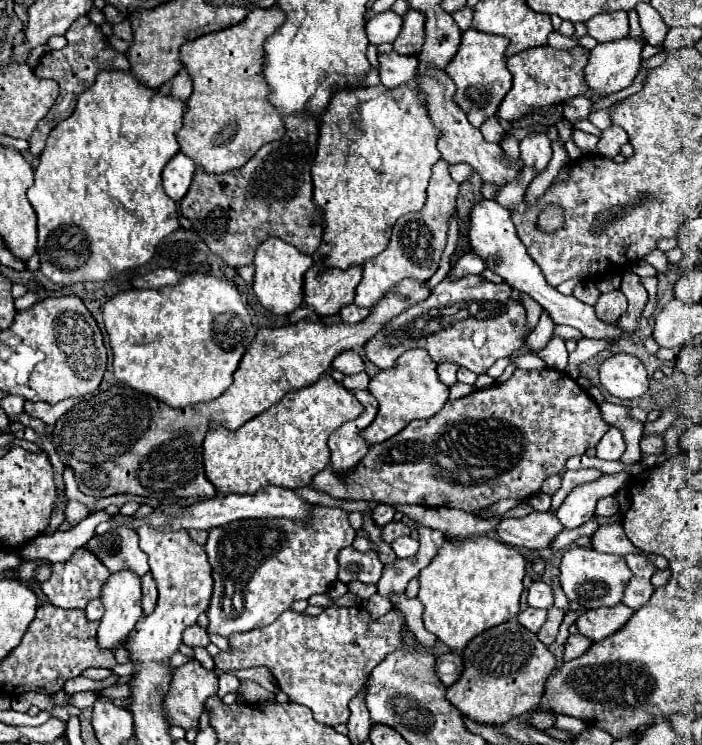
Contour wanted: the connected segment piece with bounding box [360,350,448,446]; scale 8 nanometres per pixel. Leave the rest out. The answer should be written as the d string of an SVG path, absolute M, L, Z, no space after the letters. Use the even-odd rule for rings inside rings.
M426 350L404 352L394 368L382 370L378 376L370 380L370 392L378 400L378 414L374 422L360 432L368 446L390 440L400 430L404 430L412 420L432 418L448 400L448 388L438 380L436 362L428 358Z

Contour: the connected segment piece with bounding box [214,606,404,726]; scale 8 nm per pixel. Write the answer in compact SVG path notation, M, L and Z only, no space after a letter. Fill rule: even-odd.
M330 606L318 616L286 610L276 618L276 622L230 638L234 652L220 652L214 662L216 670L220 668L222 672L268 666L278 680L280 690L292 702L308 706L316 722L338 726L348 722L348 702L366 682L372 668L380 664L392 650L402 648L402 626L404 616L394 610L390 610L380 620L372 620L360 606Z

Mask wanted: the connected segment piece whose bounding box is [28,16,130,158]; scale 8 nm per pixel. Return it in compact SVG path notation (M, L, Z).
M88 16L78 18L78 20L68 28L68 32L66 32L64 36L66 36L68 44L66 44L62 50L50 50L50 52L46 52L46 54L40 58L38 66L34 68L34 74L36 74L38 78L52 78L52 80L56 80L56 82L60 84L60 94L58 94L56 104L52 106L52 110L48 112L48 116L46 116L44 120L40 120L40 124L36 126L36 130L32 132L32 136L28 138L28 142L30 142L30 148L28 148L28 150L30 150L30 154L32 154L34 158L38 158L38 156L42 154L50 130L52 130L58 122L66 120L66 118L72 114L78 96L80 96L84 90L88 90L88 88L96 82L96 76L98 76L102 70L116 70L116 72L128 72L128 70L130 70L130 64L128 64L126 54L120 54L120 52L112 50L112 48L108 46L106 36L100 34L98 26L94 26L94 24L88 20Z

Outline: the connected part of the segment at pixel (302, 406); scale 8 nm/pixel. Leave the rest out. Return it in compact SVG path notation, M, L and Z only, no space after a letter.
M324 374L318 382L286 396L248 420L236 432L222 426L210 428L204 438L204 470L220 496L256 494L264 486L302 488L308 486L324 466L330 464L328 436L344 422L356 420L362 404L350 390L340 386L332 376Z

